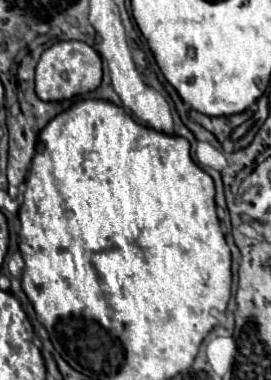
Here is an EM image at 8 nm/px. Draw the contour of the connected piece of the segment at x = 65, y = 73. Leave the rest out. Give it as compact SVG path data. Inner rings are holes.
M59 41L43 51L35 69L35 89L43 101L63 101L99 87L103 77L99 53L83 41Z

